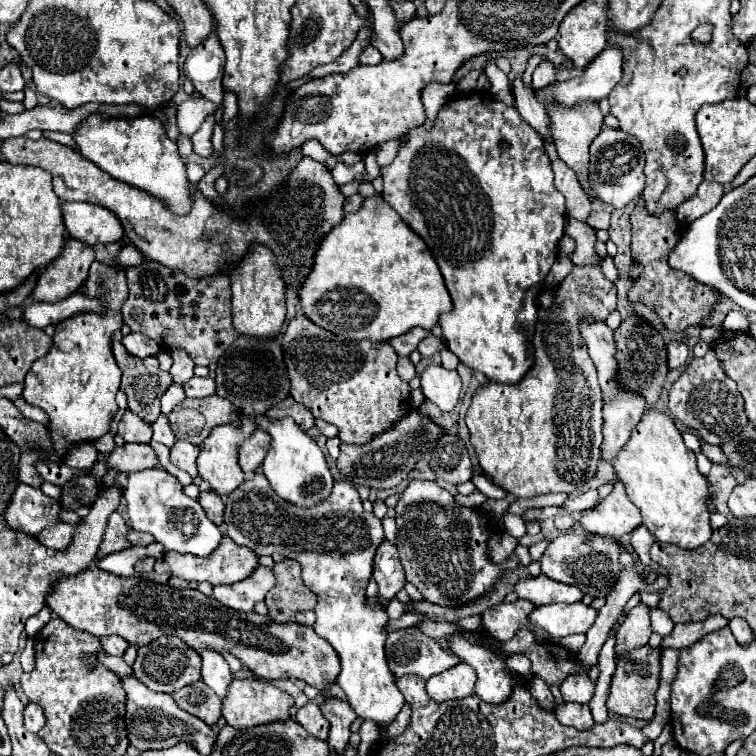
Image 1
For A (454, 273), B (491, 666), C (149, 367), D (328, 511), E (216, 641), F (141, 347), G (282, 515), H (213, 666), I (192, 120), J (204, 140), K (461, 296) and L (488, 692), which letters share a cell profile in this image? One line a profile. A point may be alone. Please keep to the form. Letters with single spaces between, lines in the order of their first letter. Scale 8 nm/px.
A K
B L
C
D G
E
F
H
I
J

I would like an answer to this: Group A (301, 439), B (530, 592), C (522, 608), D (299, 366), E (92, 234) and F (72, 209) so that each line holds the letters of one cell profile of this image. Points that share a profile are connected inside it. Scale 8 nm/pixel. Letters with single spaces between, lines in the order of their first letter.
A
B
C
D
E F

